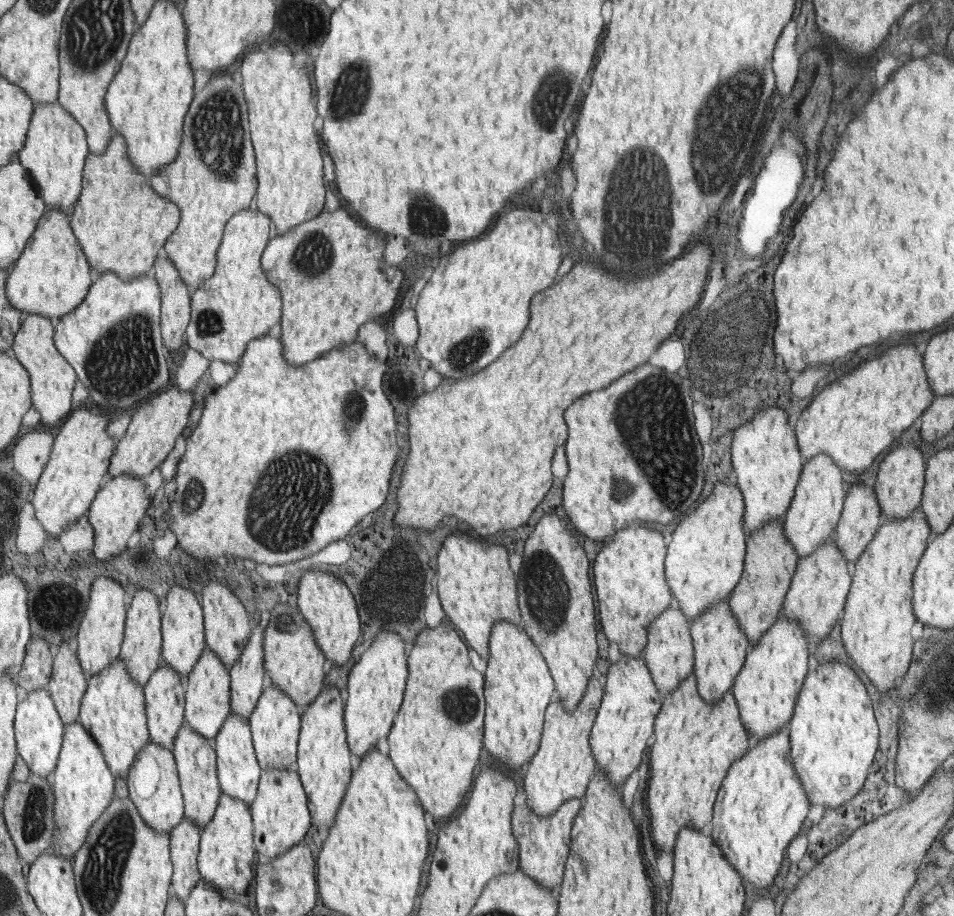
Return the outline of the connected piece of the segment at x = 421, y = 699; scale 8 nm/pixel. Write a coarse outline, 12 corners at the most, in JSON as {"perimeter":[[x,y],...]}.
{"perimeter":[[426,627],[389,759],[434,820],[470,792],[484,676]]}

